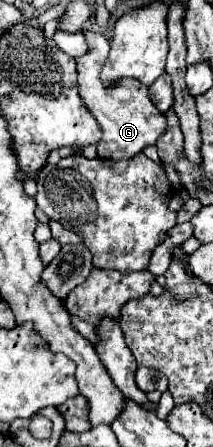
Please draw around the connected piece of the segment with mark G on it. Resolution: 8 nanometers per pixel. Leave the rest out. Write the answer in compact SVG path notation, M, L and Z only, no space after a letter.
M86 32L86 42L90 46L90 50L84 56L76 58L76 64L78 64L78 80L80 80L82 98L86 100L86 106L96 116L96 120L100 122L100 128L104 132L100 142L96 144L98 158L104 158L104 160L134 158L146 146L154 146L156 140L160 138L160 134L164 134L166 116L152 104L152 100L148 96L148 88L142 86L138 80L132 80L132 78L120 80L118 86L106 88L100 80L100 70L108 56L108 50L110 50L108 40L102 34Z

